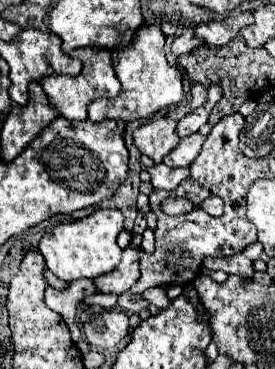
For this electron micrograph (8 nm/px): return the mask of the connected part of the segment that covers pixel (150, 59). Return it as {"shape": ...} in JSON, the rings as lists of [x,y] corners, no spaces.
{"shape":[[[143,25],[137,29],[133,43],[125,49],[113,51],[113,67],[121,81],[121,93],[113,99],[97,99],[89,105],[89,119],[103,121],[135,121],[135,119],[149,119],[157,111],[171,107],[185,99],[185,91],[181,85],[179,69],[171,67],[165,59],[165,35],[157,25]]]}

